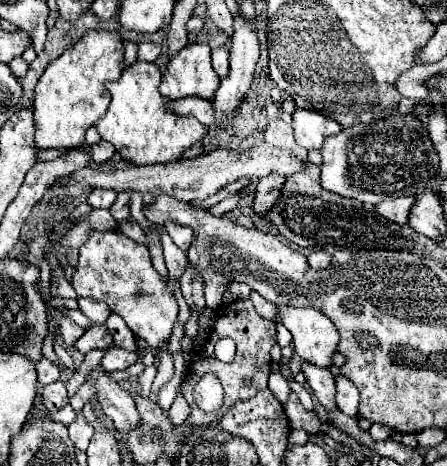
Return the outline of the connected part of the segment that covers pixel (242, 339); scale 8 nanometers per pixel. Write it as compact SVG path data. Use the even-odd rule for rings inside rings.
M238 299L238 301L232 301L228 305L220 305L220 311L218 311L218 321L214 323L208 339L194 351L196 353L196 361L188 365L188 373L186 373L186 379L188 379L188 387L182 391L188 405L190 405L190 415L186 419L186 423L190 425L210 425L210 423L216 423L220 421L220 417L224 417L224 413L236 403L236 401L248 401L252 399L258 391L262 391L268 383L268 375L270 375L270 349L272 345L276 343L276 325L274 321L266 321L260 317L260 325L256 323L256 313L254 313L254 305L250 299ZM220 337L230 337L234 339L236 343L236 357L232 363L220 363L214 355L214 341L218 341ZM204 373L214 373L220 381L222 381L222 387L226 389L226 397L224 397L224 405L218 413L202 413L198 411L198 407L194 405L192 401L192 385L196 385L196 381L204 375ZM250 379L252 385L248 387L244 381Z

